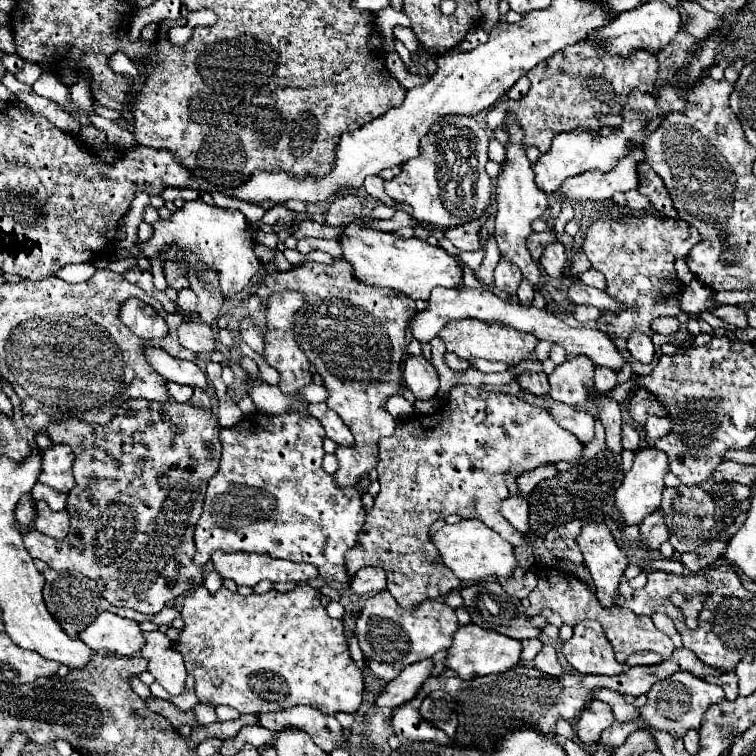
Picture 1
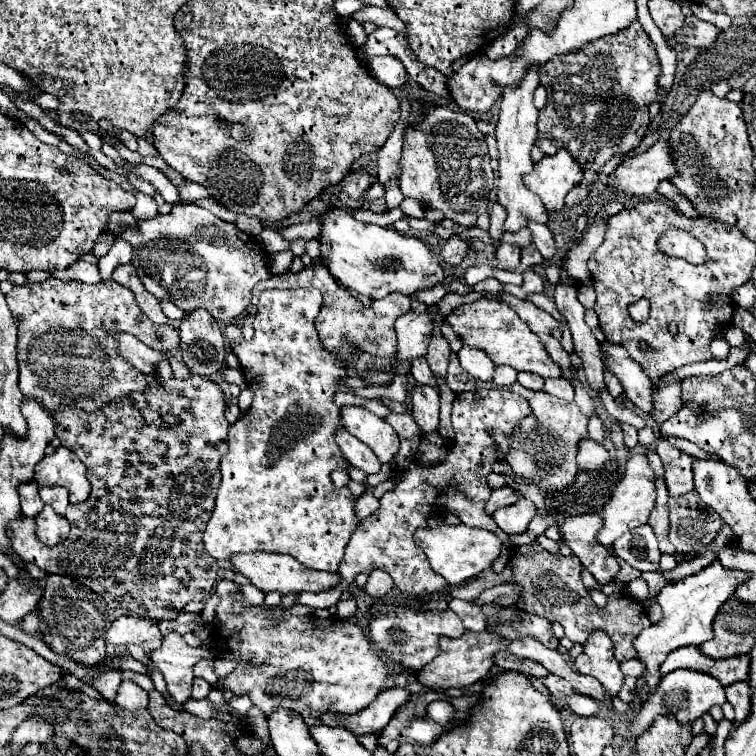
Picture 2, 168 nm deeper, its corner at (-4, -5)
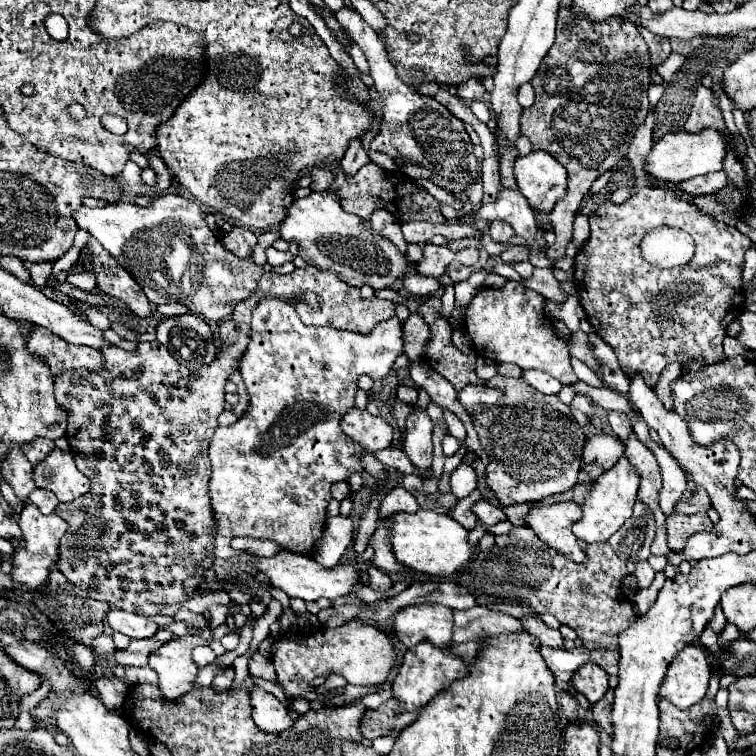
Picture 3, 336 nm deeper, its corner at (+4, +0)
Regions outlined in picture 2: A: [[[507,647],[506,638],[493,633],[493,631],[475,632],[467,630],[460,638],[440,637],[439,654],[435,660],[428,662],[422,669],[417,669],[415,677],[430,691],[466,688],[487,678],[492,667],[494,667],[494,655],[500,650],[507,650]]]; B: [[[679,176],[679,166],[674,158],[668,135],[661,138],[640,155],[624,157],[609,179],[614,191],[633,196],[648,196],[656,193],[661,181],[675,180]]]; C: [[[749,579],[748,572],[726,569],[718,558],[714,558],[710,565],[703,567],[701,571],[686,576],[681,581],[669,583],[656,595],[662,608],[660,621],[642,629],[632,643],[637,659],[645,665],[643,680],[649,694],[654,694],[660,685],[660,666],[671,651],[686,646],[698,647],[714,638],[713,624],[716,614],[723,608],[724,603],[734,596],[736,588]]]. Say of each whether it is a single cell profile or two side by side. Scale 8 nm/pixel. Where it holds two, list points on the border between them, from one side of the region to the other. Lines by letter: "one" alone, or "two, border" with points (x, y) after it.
A: one
B: one
C: one

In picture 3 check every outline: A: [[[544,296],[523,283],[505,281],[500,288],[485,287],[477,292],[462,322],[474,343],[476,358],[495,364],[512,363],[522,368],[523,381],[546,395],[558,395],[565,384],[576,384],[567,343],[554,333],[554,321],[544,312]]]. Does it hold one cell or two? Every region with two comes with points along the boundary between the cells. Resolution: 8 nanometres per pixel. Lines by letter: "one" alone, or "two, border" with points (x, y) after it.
A: two, border (523, 370), (526, 368), (541, 369), (563, 384)

